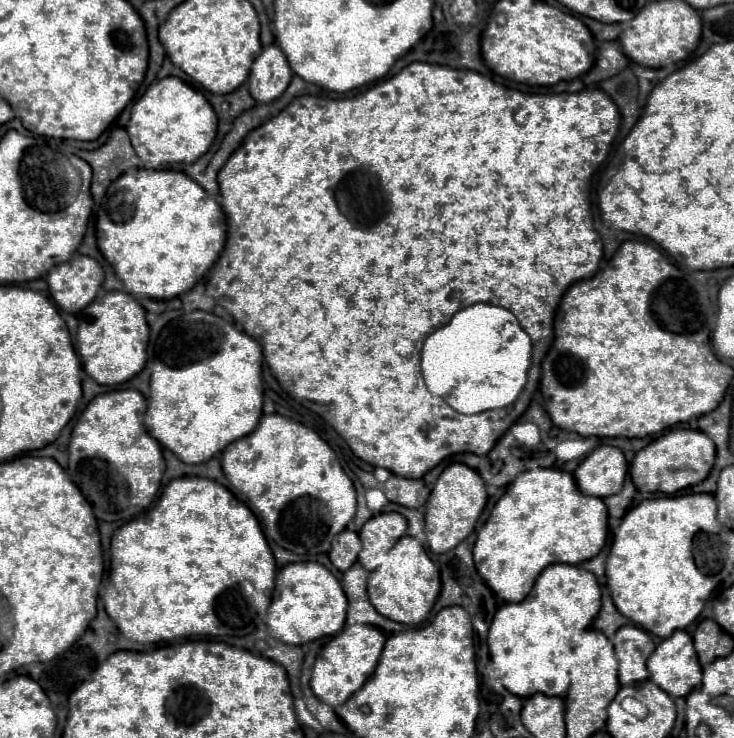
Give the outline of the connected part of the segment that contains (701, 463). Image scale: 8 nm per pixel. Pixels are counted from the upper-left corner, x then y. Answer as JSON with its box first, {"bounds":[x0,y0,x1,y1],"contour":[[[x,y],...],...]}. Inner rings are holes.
{"bounds":[631,429,715,494],"contour":[[[673,429],[641,449],[631,465],[631,477],[641,491],[675,494],[703,481],[715,463],[715,443],[699,429]]]}

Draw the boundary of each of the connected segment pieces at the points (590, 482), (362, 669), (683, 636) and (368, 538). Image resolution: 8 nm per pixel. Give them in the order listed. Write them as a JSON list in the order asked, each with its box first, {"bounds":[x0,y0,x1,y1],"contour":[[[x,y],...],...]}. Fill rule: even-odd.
[{"bounds":[573,445,627,495],"contour":[[[599,445],[583,459],[573,475],[585,495],[615,495],[627,477],[627,461],[619,447]]]},{"bounds":[311,619,385,707],"contour":[[[345,619],[345,627],[332,636],[333,639],[324,645],[319,657],[313,663],[311,687],[317,697],[321,697],[325,703],[335,707],[347,701],[373,673],[385,645],[385,637],[377,627],[359,623],[349,625],[347,619]]]},{"bounds":[647,629,701,697],"contour":[[[681,629],[655,647],[651,659],[647,659],[647,669],[651,681],[673,697],[687,695],[701,683],[701,665],[693,639]]]},{"bounds":[359,511,407,571],"contour":[[[395,511],[375,513],[359,531],[363,541],[359,563],[369,571],[375,569],[379,565],[375,555],[387,553],[405,531],[407,531],[407,519],[401,513]]]}]

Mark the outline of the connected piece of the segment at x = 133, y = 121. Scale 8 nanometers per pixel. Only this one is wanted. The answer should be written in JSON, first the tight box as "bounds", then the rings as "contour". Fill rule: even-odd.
{"bounds":[127,77,217,167],"contour":[[[163,77],[155,81],[147,93],[131,107],[131,119],[127,123],[127,131],[131,135],[131,143],[137,151],[137,155],[151,167],[161,167],[167,163],[181,163],[181,161],[195,161],[199,155],[203,155],[209,145],[213,143],[215,131],[217,131],[217,115],[211,103],[205,99],[205,95],[179,77]]]}

